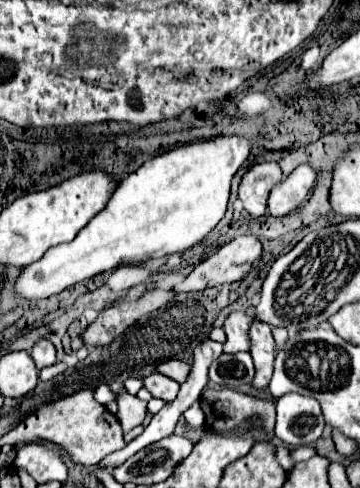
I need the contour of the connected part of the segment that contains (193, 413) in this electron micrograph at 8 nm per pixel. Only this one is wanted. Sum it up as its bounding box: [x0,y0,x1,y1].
[184,400,205,430]

